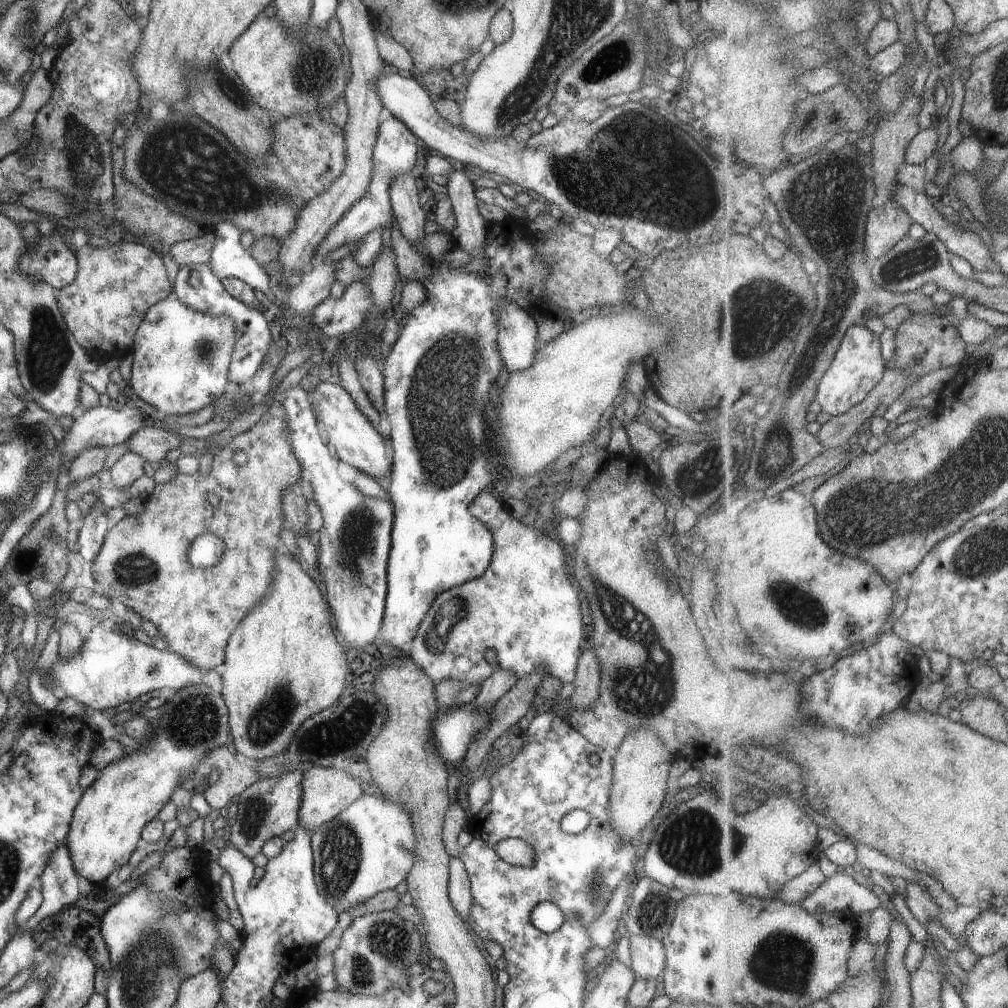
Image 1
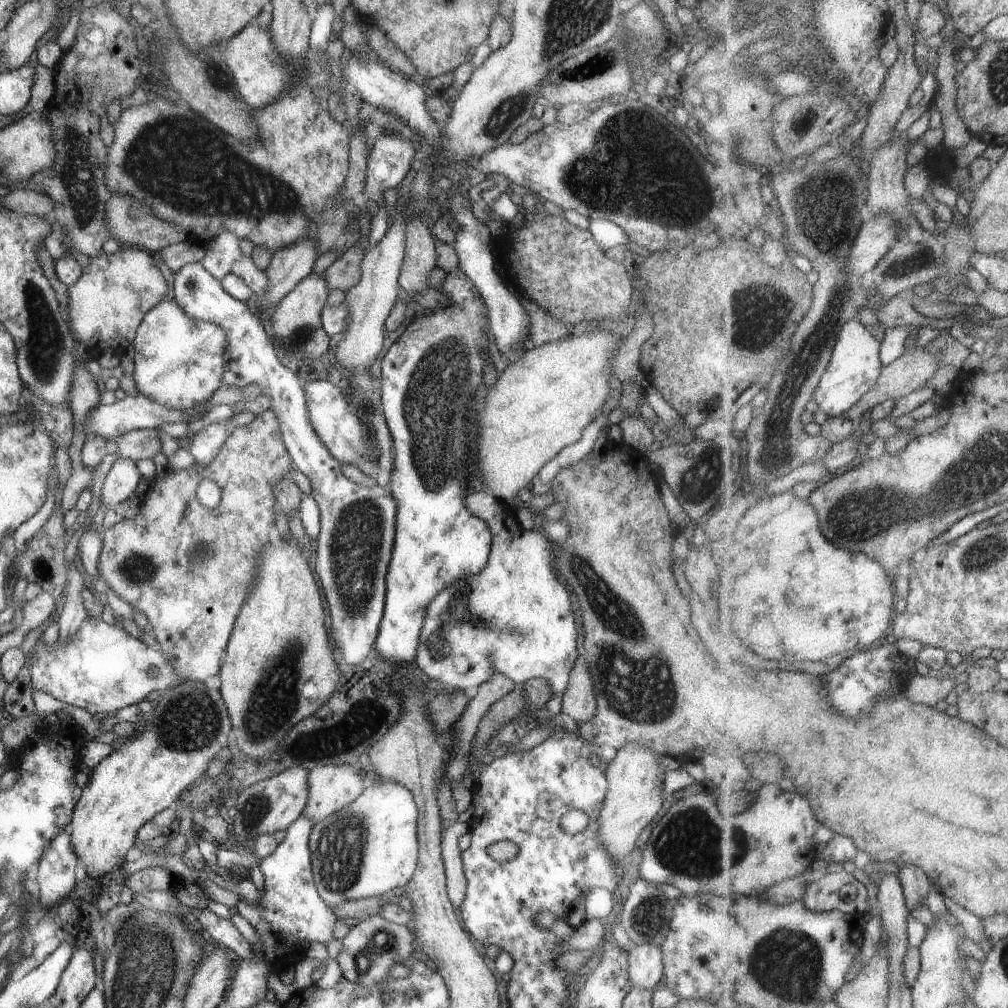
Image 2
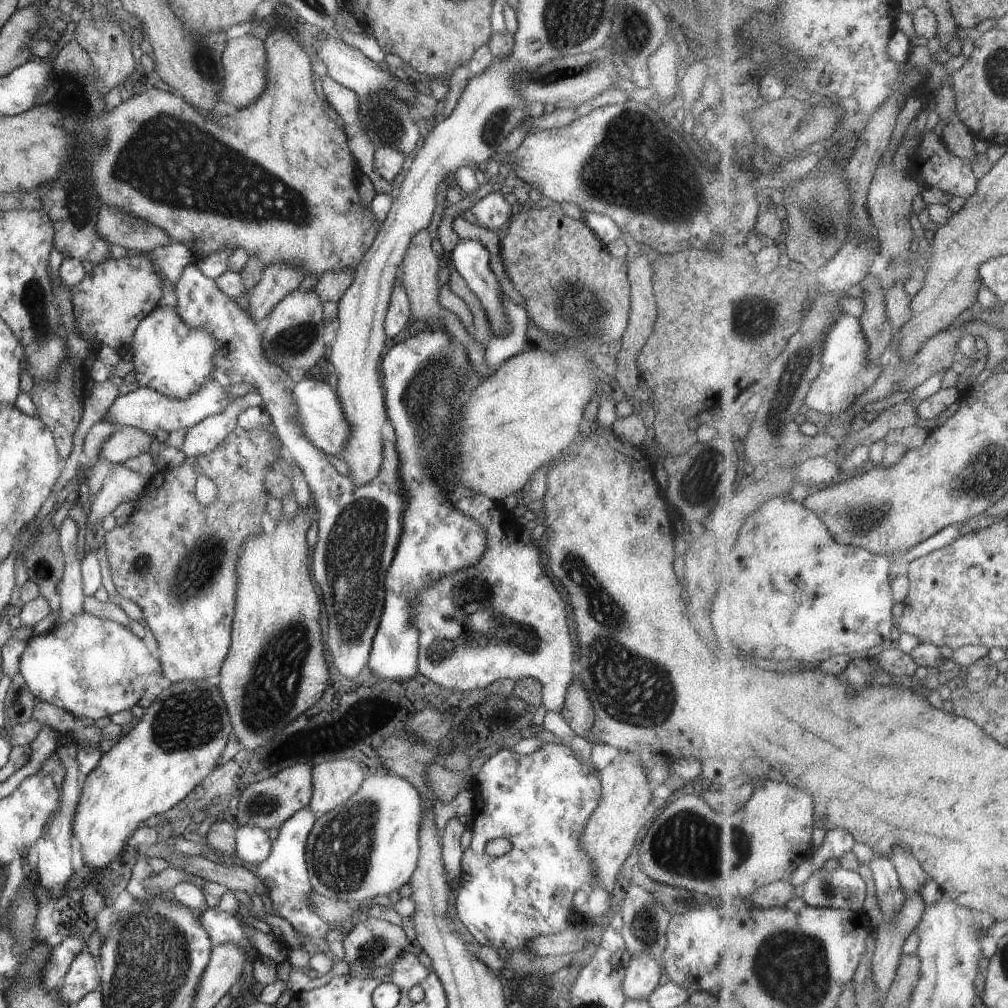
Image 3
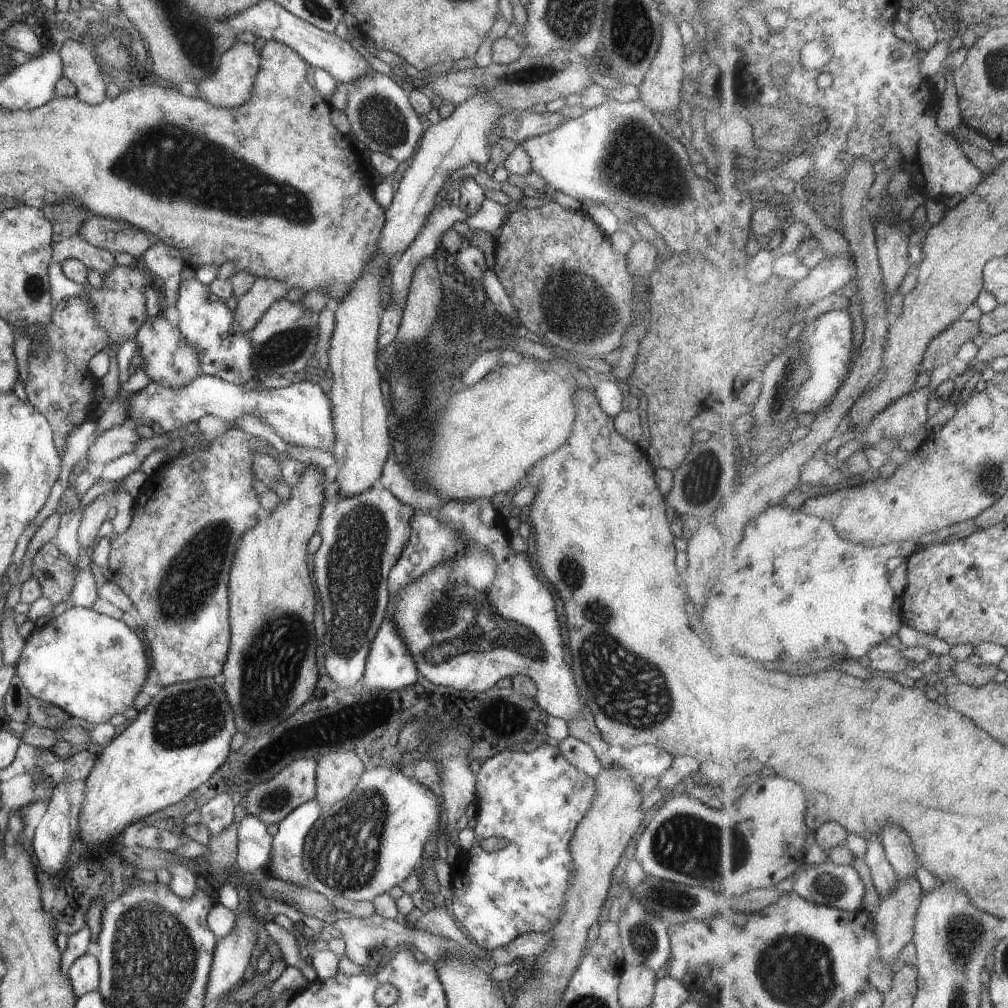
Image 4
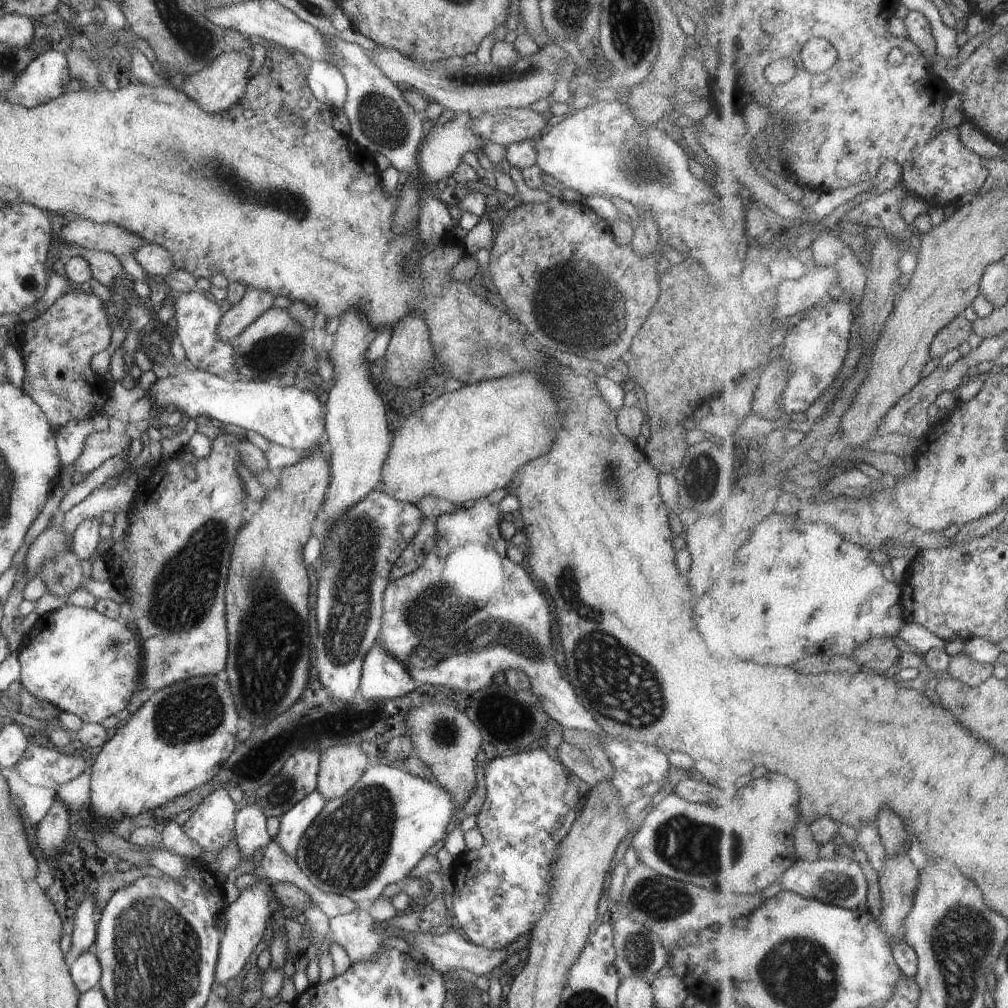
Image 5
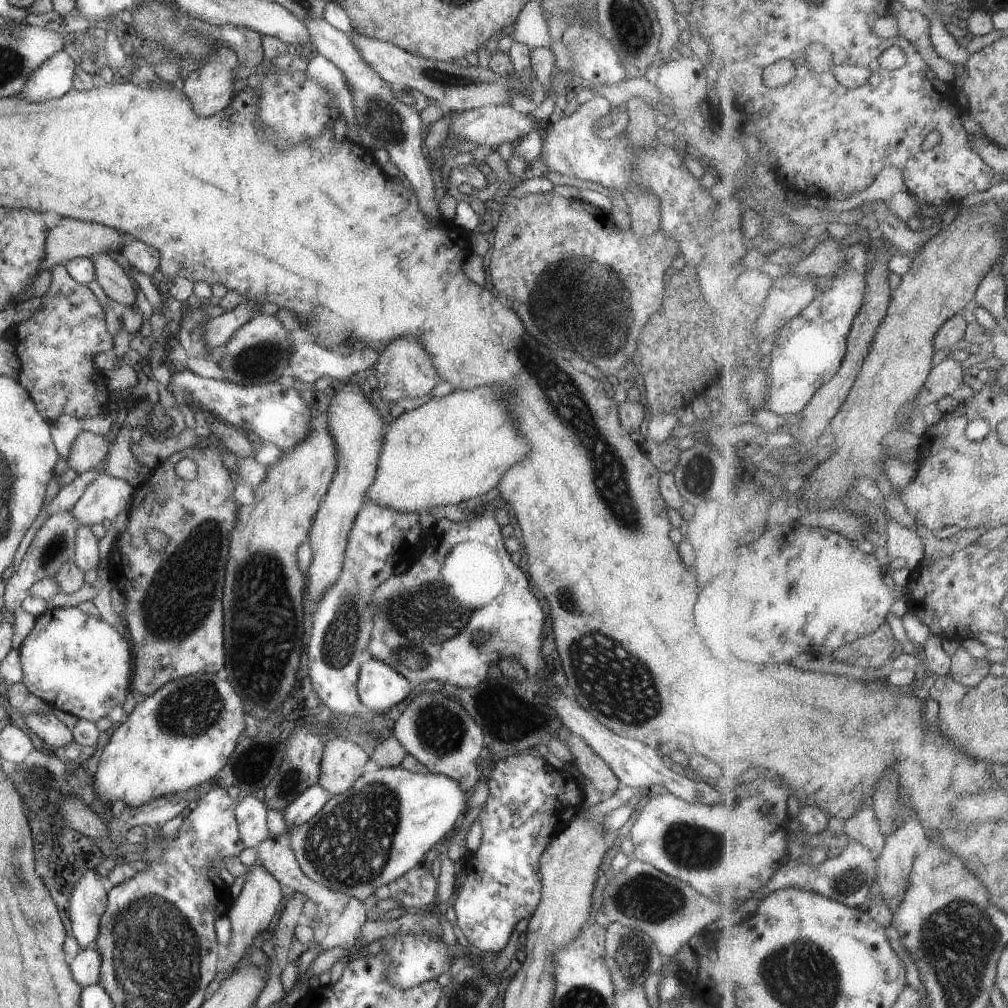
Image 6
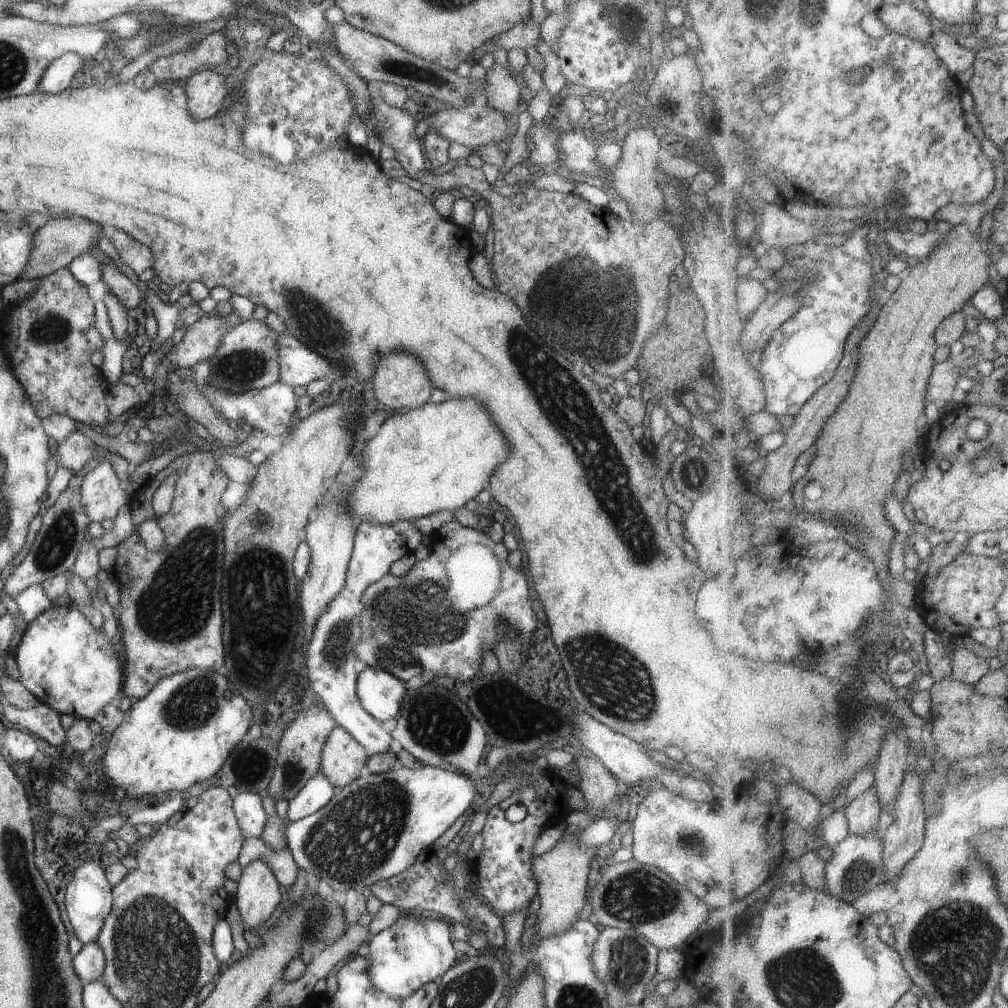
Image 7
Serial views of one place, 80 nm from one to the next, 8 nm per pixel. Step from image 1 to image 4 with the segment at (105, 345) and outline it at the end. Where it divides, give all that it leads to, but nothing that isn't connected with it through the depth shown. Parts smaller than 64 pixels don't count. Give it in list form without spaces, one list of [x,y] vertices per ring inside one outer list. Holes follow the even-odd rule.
[[[136,263],[131,266],[115,264],[102,276],[100,288],[94,288],[85,282],[83,290],[75,296],[86,299],[93,305],[94,317],[97,324],[105,331],[109,345],[120,346],[136,335],[138,326],[141,326],[141,323],[146,319],[143,289],[151,286],[141,264]]]

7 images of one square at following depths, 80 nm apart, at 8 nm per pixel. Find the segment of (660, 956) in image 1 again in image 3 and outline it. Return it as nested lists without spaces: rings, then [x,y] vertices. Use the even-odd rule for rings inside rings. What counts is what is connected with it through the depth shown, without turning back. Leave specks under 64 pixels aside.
[[[652,954],[631,956],[623,977],[622,991],[625,999],[646,999],[658,985],[661,962]]]

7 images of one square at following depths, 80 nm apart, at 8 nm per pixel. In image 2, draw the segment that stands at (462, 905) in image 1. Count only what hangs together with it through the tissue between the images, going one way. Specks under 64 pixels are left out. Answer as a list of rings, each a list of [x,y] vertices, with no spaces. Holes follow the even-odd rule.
[[[453,822],[441,836],[441,858],[446,879],[446,892],[454,909],[461,904],[465,894],[465,878],[457,840],[468,832],[468,824]]]

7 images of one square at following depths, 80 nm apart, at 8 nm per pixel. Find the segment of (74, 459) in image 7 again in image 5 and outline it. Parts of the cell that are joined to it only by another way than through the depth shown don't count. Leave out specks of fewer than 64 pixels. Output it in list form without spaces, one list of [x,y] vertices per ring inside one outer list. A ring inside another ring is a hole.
[[[108,430],[91,433],[83,441],[83,450],[73,465],[80,472],[90,473],[108,458],[121,455],[128,448],[129,442],[125,433],[111,433]]]

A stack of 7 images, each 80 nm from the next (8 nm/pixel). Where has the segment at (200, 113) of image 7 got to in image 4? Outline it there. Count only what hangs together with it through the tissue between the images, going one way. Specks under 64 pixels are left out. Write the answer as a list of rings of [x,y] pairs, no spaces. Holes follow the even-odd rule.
[[[235,41],[227,47],[219,57],[214,72],[202,81],[195,82],[197,98],[207,101],[210,105],[228,109],[243,104],[252,93],[253,81],[260,61],[259,50],[261,42],[243,43]]]

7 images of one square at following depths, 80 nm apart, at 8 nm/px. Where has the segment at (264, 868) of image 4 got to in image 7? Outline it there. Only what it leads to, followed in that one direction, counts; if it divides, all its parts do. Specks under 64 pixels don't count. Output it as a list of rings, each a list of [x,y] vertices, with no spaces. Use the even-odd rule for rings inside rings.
[[[317,771],[301,788],[300,791],[287,802],[286,816],[289,821],[296,821],[313,814],[333,797],[333,788],[323,773]]]

